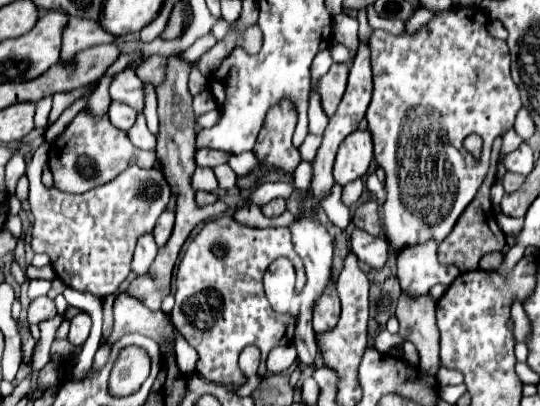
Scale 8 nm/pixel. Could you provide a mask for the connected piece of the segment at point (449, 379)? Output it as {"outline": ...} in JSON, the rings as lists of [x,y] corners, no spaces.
{"outline":[[[441,368],[437,378],[439,378],[439,386],[453,386],[463,382],[463,374],[459,374],[457,370],[447,370],[447,368]]]}

